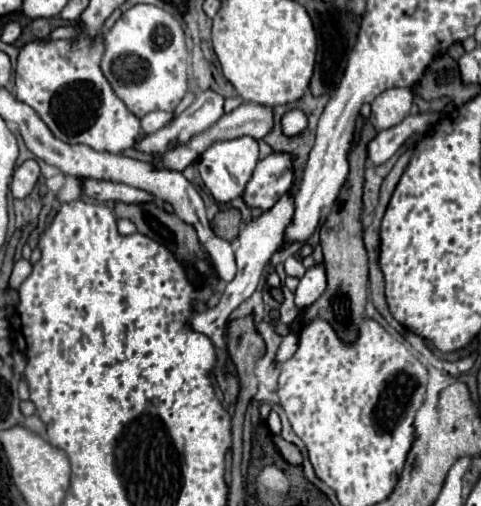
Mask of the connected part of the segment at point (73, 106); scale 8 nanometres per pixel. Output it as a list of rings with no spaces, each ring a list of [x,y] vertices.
[[[80,34],[72,40],[32,40],[24,44],[16,64],[16,98],[34,108],[58,140],[66,144],[86,144],[94,150],[120,154],[126,148],[132,148],[134,142],[138,142],[140,118],[126,108],[126,104],[114,94],[110,82],[106,82],[106,76],[100,68],[102,50],[104,38],[100,34]]]

